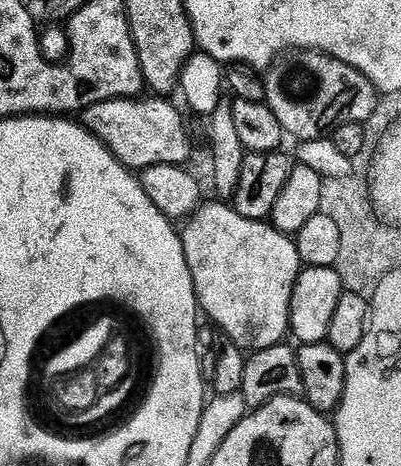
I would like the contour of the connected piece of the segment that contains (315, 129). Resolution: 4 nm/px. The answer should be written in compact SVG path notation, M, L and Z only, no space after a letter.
M286 48L277 51L272 58L268 59L269 66L263 72L260 79L262 84L263 101L266 106L275 112L275 120L279 120L282 131L289 134L293 140L302 142L316 142L324 139L342 122L368 123L368 118L377 110L377 98L379 91L365 78L357 78L353 74L355 68L343 64L343 60L333 58L321 50L303 50L300 48Z

